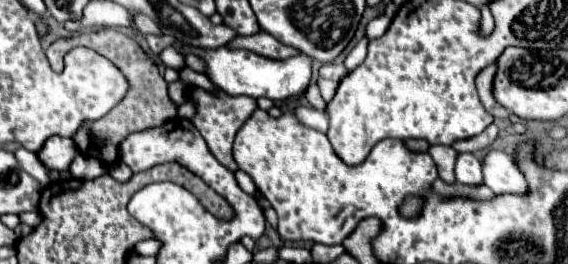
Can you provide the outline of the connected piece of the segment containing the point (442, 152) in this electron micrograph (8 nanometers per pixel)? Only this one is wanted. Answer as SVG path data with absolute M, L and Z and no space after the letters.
M432 145L428 149L428 153L434 155L434 161L436 161L440 177L450 183L454 179L454 177L450 177L450 147L446 147L446 145Z

